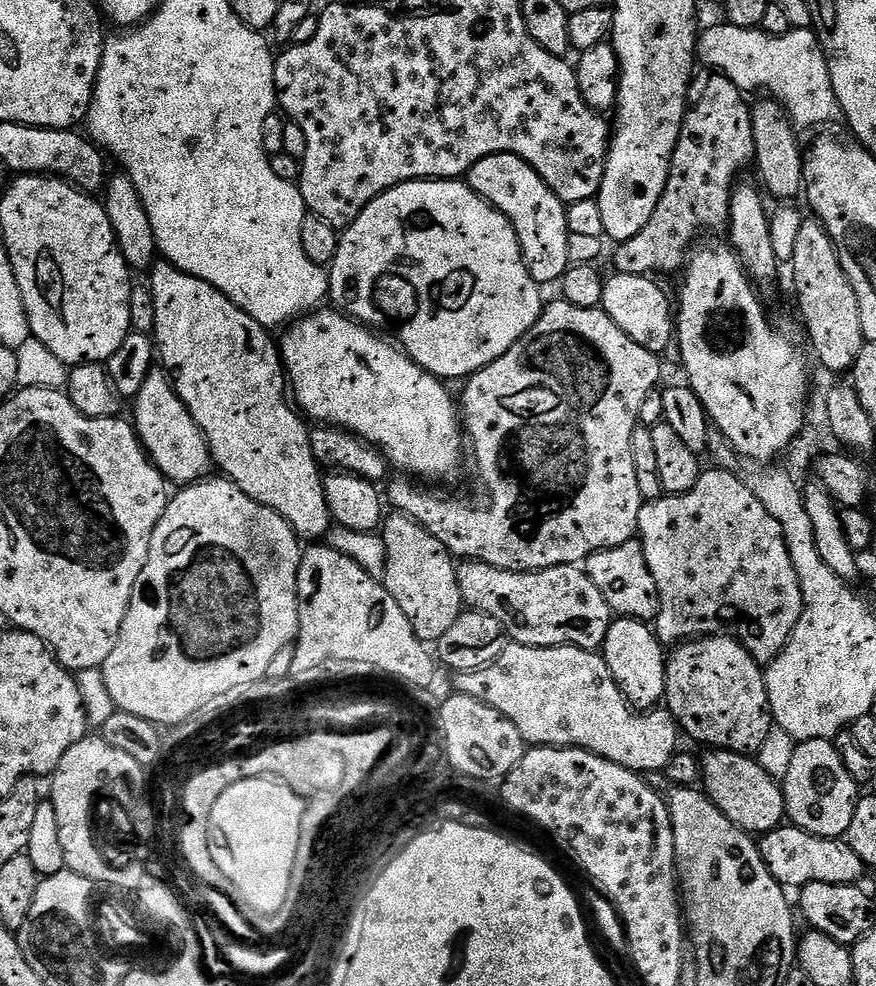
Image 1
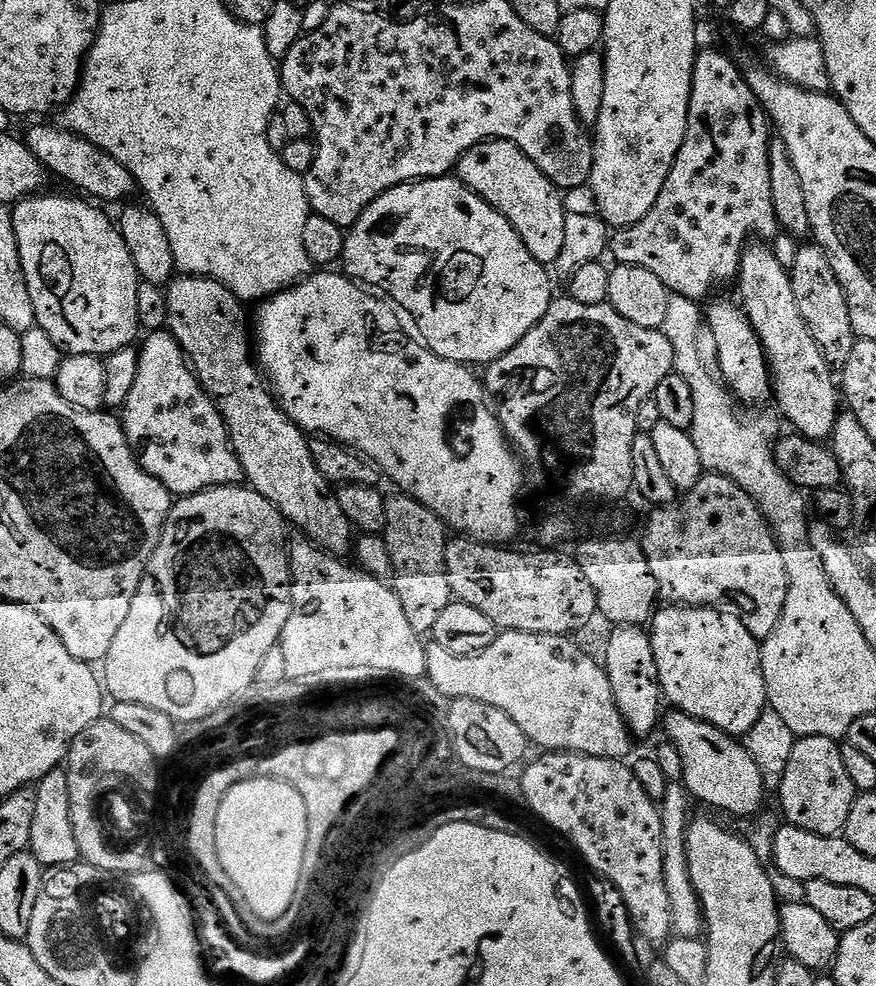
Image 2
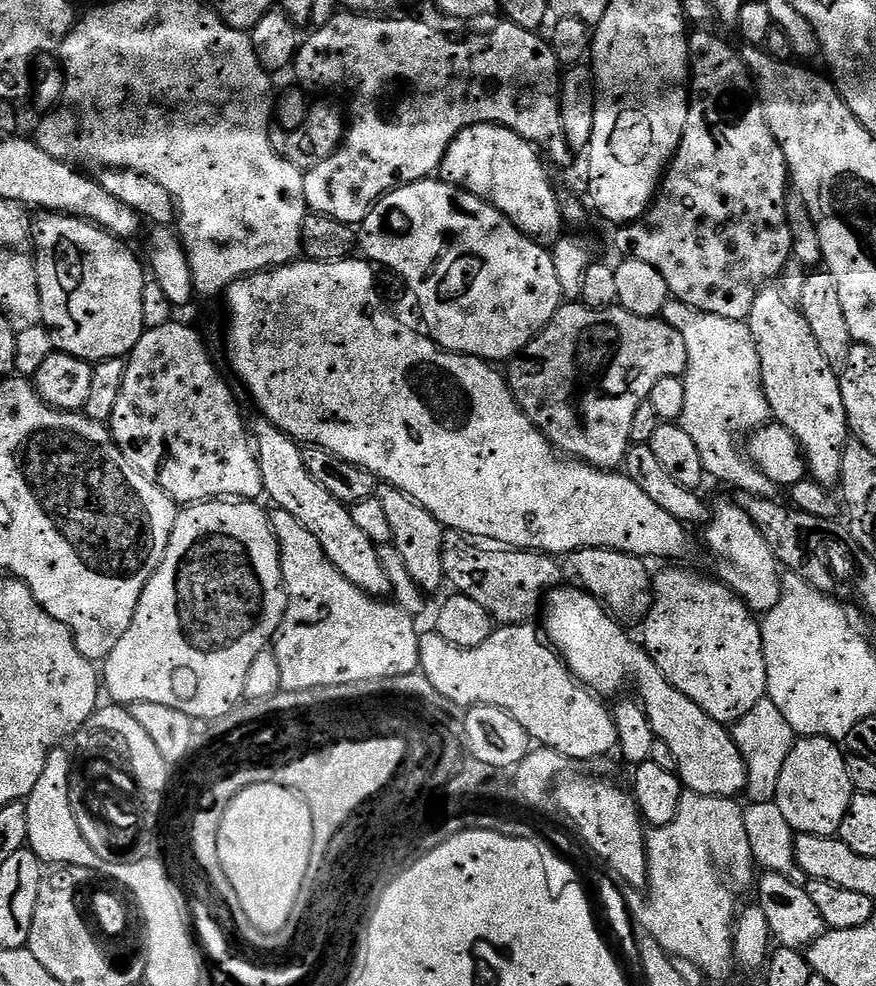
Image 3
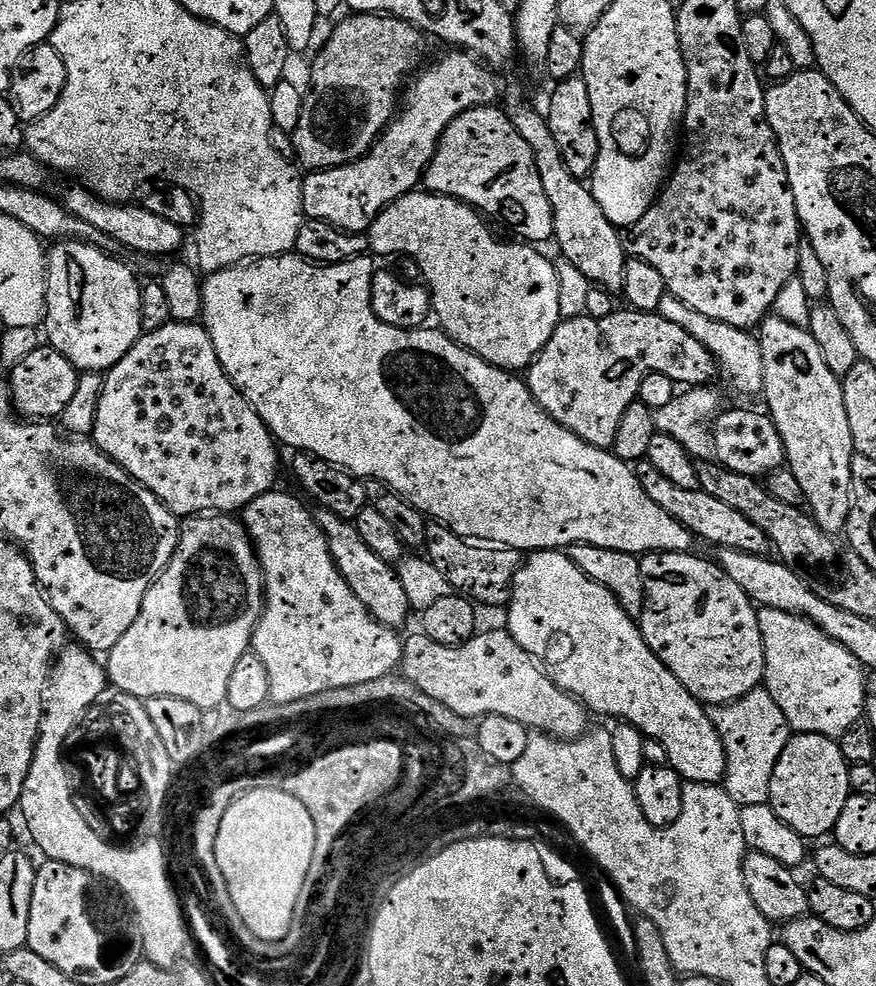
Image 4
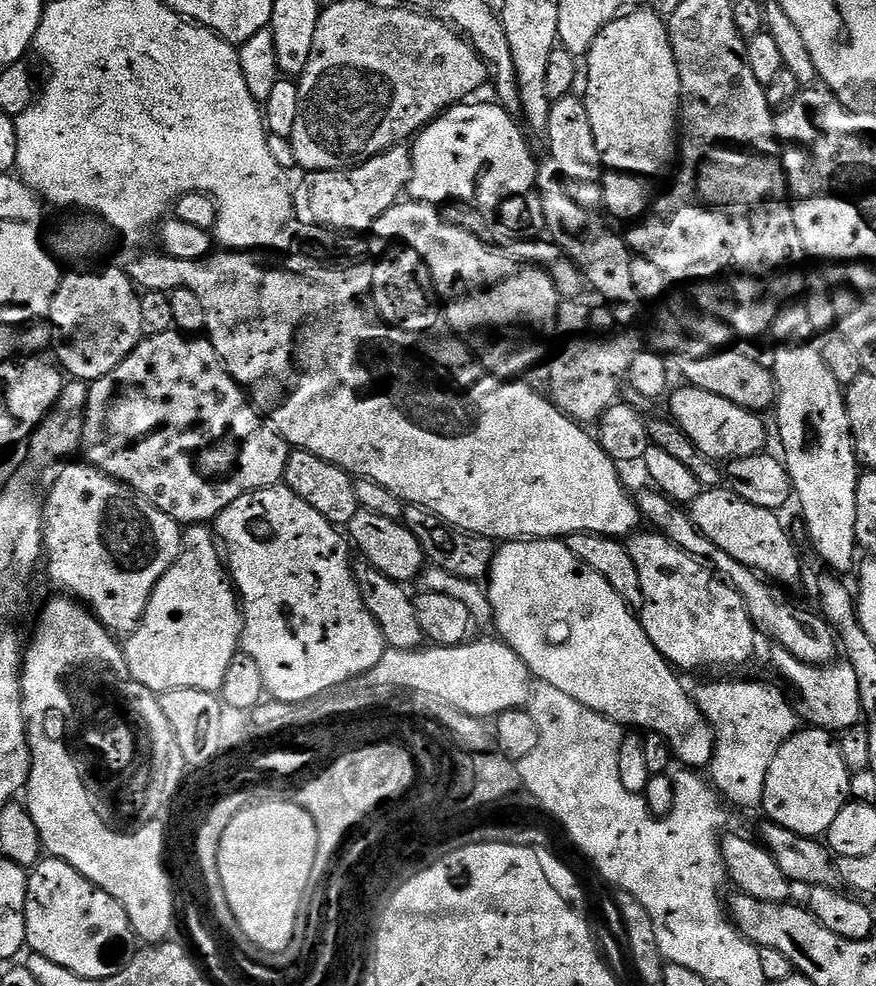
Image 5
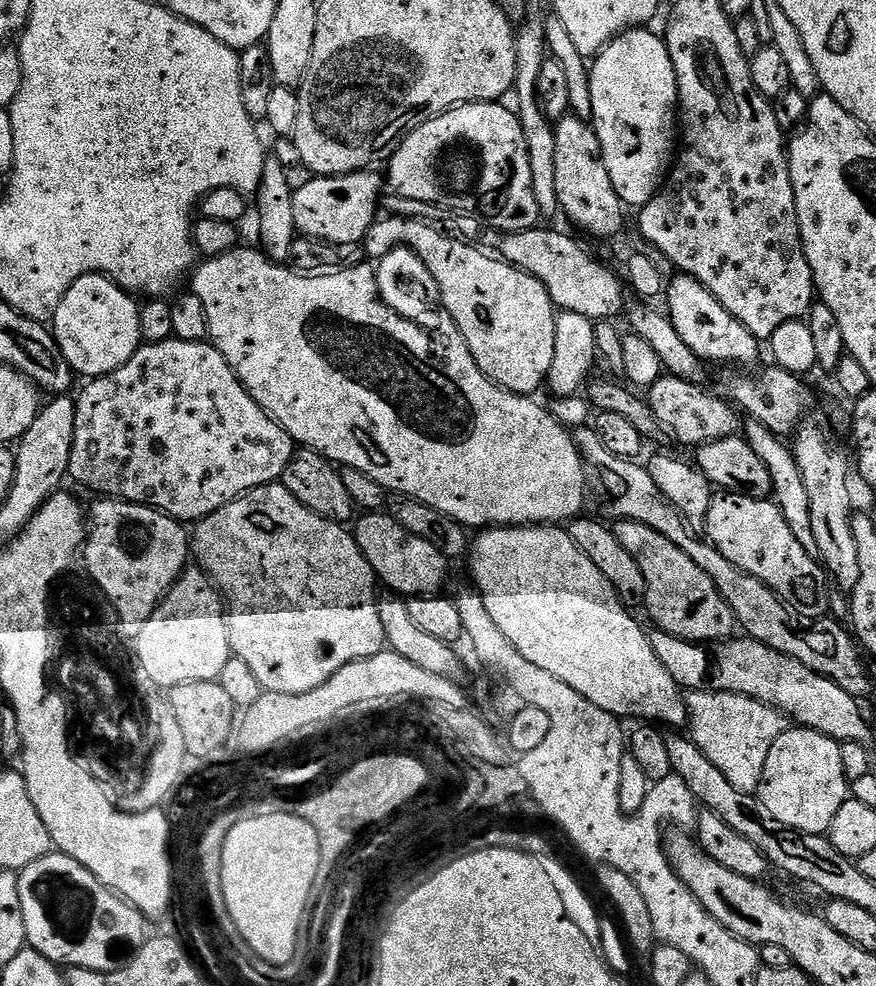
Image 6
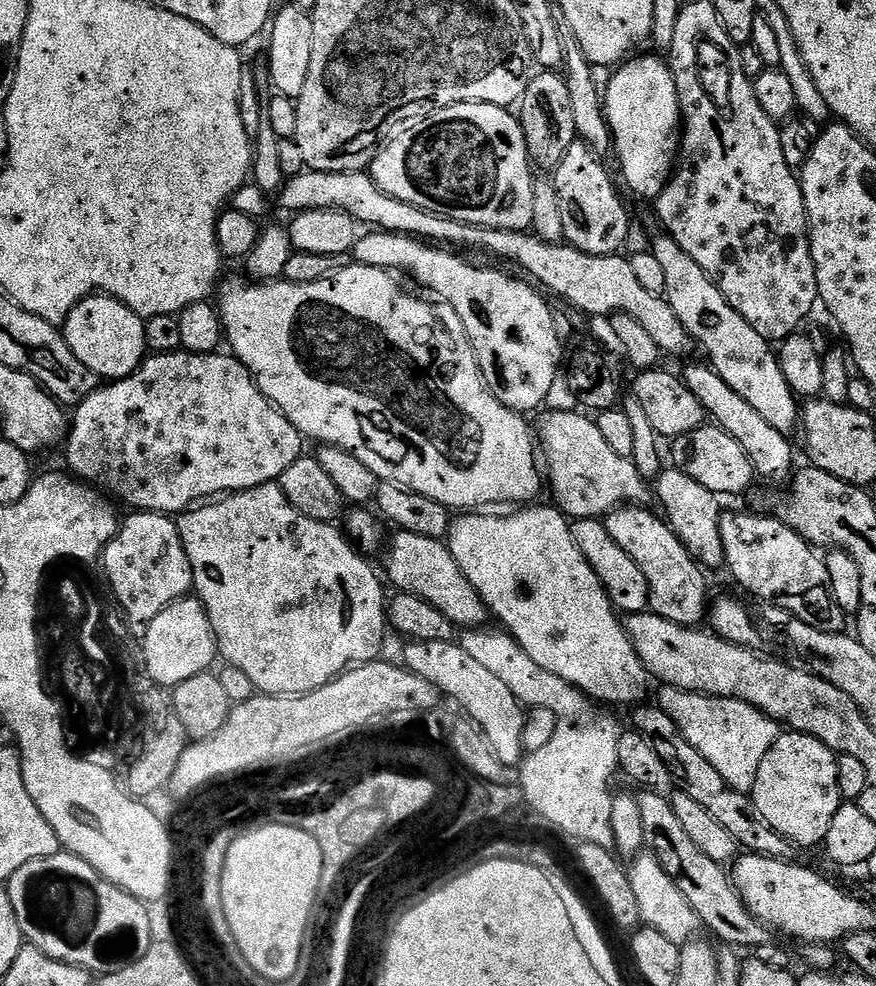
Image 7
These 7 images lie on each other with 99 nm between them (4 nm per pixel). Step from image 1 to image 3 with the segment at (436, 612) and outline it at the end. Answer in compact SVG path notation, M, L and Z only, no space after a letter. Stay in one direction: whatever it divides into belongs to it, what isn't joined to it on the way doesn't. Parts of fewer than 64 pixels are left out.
M381 483L376 489L374 499L382 502L382 511L386 513L386 519L390 522L391 545L396 547L402 561L409 570L409 577L425 594L436 592L440 587L445 587L444 567L442 566L442 546L444 545L445 528L414 498L410 498L402 490L394 486Z

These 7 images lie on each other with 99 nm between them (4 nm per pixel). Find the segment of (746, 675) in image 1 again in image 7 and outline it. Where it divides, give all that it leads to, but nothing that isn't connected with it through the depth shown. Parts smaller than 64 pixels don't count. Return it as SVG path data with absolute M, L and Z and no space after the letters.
M621 506L603 517L602 522L606 530L610 530L610 538L614 538L614 542L638 562L642 574L646 574L651 611L675 624L699 625L703 616L705 619L706 605L710 600L708 584L704 581L705 569L684 549L682 542L672 533L672 527L650 509L648 506Z

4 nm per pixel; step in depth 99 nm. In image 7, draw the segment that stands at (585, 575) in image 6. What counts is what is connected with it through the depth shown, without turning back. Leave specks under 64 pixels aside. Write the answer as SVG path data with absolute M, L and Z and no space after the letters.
M524 506L519 510L512 510L509 516L487 516L489 513L484 510L468 510L451 521L448 525L448 534L446 543L450 554L454 554L454 562L458 562L458 566L462 570L462 574L466 574L466 578L474 586L474 590L478 590L478 594L484 599L489 611L501 620L503 627L507 629L510 635L524 648L526 654L530 656L538 664L548 671L552 671L566 682L573 684L574 687L580 689L596 702L603 702L605 705L614 704L616 702L630 702L629 704L640 702L644 695L648 692L648 680L650 681L650 673L645 668L642 658L638 658L638 654L632 645L632 639L628 636L627 627L622 623L621 617L615 608L612 607L612 599L606 594L606 590L602 586L602 582L598 578L598 574L594 574L594 570L590 566L590 562L586 562L586 558L582 554L582 550L578 550L578 546L574 542L574 534L572 533L572 524L569 517L565 516L559 508L549 506L549 508L532 508L536 506Z

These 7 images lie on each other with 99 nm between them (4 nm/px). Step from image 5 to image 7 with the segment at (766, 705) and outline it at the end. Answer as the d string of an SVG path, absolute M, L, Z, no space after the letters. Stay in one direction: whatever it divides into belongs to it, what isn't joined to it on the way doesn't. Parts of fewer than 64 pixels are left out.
M667 686L659 690L661 692L658 707L666 714L670 714L670 718L674 718L674 722L690 744L699 752L703 752L710 766L714 766L714 770L718 770L718 774L726 778L731 788L739 792L751 793L754 782L758 778L758 766L762 766L762 758L766 758L770 746L774 746L774 742L782 734L781 725L759 708L741 700L732 700L728 696L711 696L702 692L687 692L682 688Z

